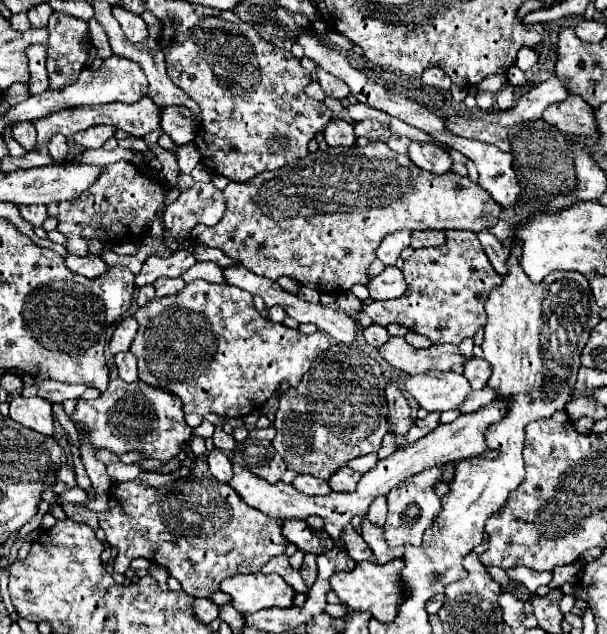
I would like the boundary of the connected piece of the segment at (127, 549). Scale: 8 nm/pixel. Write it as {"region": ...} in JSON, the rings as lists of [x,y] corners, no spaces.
{"region":[[[201,458],[189,466],[187,476],[179,476],[165,486],[149,486],[139,478],[129,482],[113,482],[109,488],[109,508],[99,512],[97,520],[105,530],[107,542],[117,548],[117,558],[113,564],[115,572],[125,574],[133,558],[151,558],[153,562],[165,566],[167,572],[183,586],[183,590],[195,598],[211,598],[211,594],[219,592],[219,584],[229,576],[259,572],[265,562],[277,554],[283,554],[289,544],[275,518],[247,506],[231,486],[219,484]]]}

